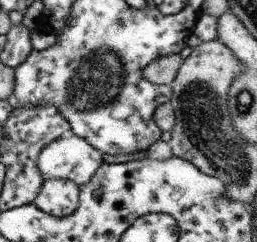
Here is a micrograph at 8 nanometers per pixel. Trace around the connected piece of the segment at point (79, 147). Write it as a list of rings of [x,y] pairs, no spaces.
[[[73,135],[69,136],[69,138],[59,137],[57,140],[54,140],[43,148],[39,153],[37,166],[39,167],[44,180],[72,180],[79,186],[87,184],[103,163],[105,163],[103,161],[103,155],[98,148],[92,147],[89,142],[87,142],[87,139],[82,139],[77,135]]]

